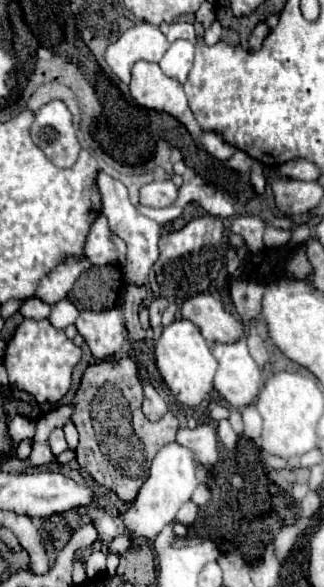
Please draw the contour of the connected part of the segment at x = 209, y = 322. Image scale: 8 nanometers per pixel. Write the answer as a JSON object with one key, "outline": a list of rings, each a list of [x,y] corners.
{"outline":[[[213,295],[189,297],[181,307],[181,317],[193,321],[207,343],[235,343],[245,335],[245,325],[229,313],[221,299]]]}

